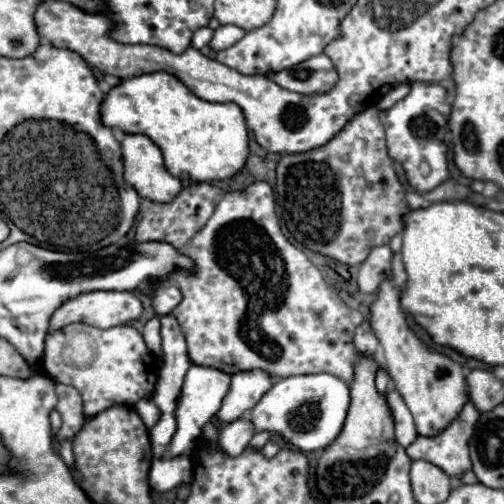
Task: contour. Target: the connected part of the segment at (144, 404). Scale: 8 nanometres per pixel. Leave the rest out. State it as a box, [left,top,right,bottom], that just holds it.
[134,399,156,429]

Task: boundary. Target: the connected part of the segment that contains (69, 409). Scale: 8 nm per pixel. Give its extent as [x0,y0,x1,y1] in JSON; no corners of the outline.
[56,383,86,441]

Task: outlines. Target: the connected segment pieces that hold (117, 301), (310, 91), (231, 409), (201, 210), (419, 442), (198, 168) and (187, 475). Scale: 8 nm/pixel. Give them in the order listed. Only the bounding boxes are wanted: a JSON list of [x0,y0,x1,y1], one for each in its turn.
[[50,291,142,331],[270,53,338,95],[218,369,272,423],[136,183,222,249],[406,401,480,479],[100,71,248,181],[150,455,192,491]]

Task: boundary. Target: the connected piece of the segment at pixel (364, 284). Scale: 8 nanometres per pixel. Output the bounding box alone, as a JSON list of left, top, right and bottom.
[358,245,392,293]

